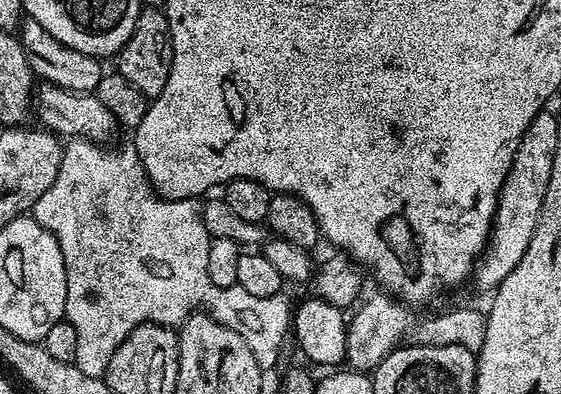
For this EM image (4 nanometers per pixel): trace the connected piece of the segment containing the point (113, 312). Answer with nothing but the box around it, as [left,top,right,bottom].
[65,174,292,378]

